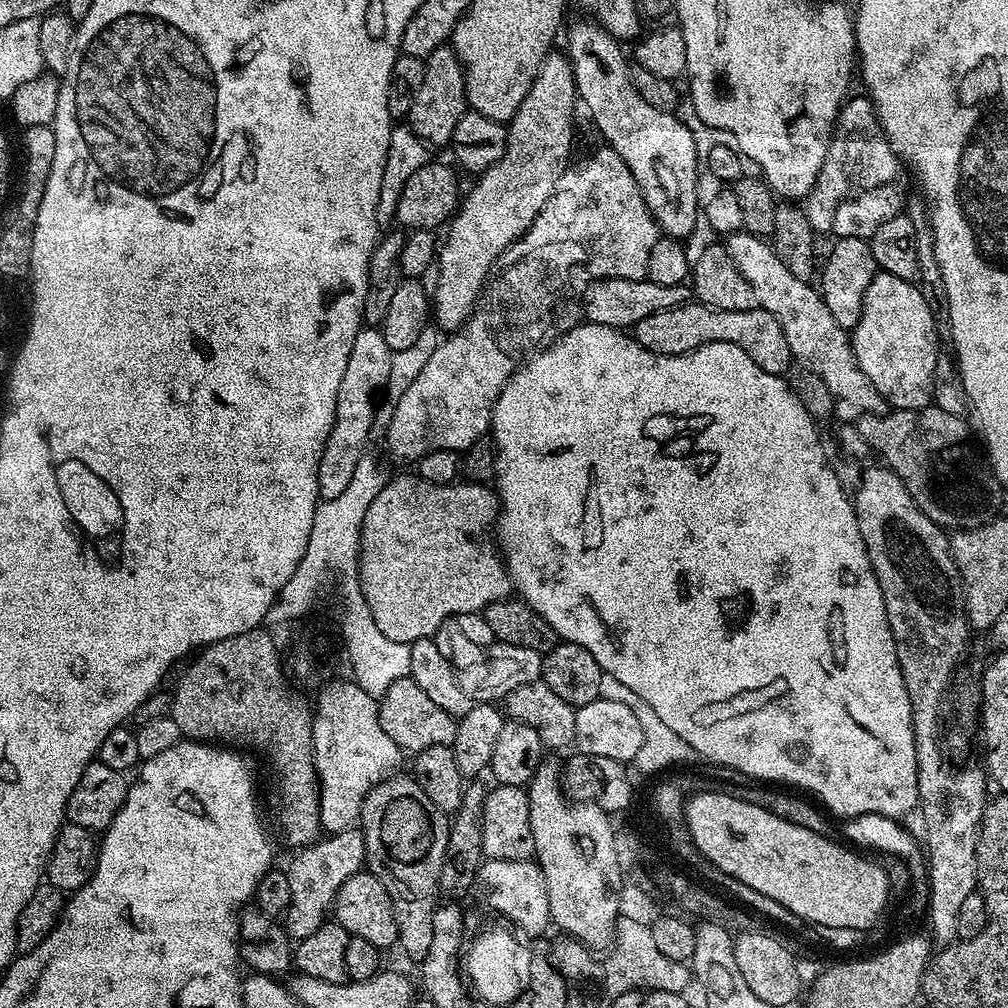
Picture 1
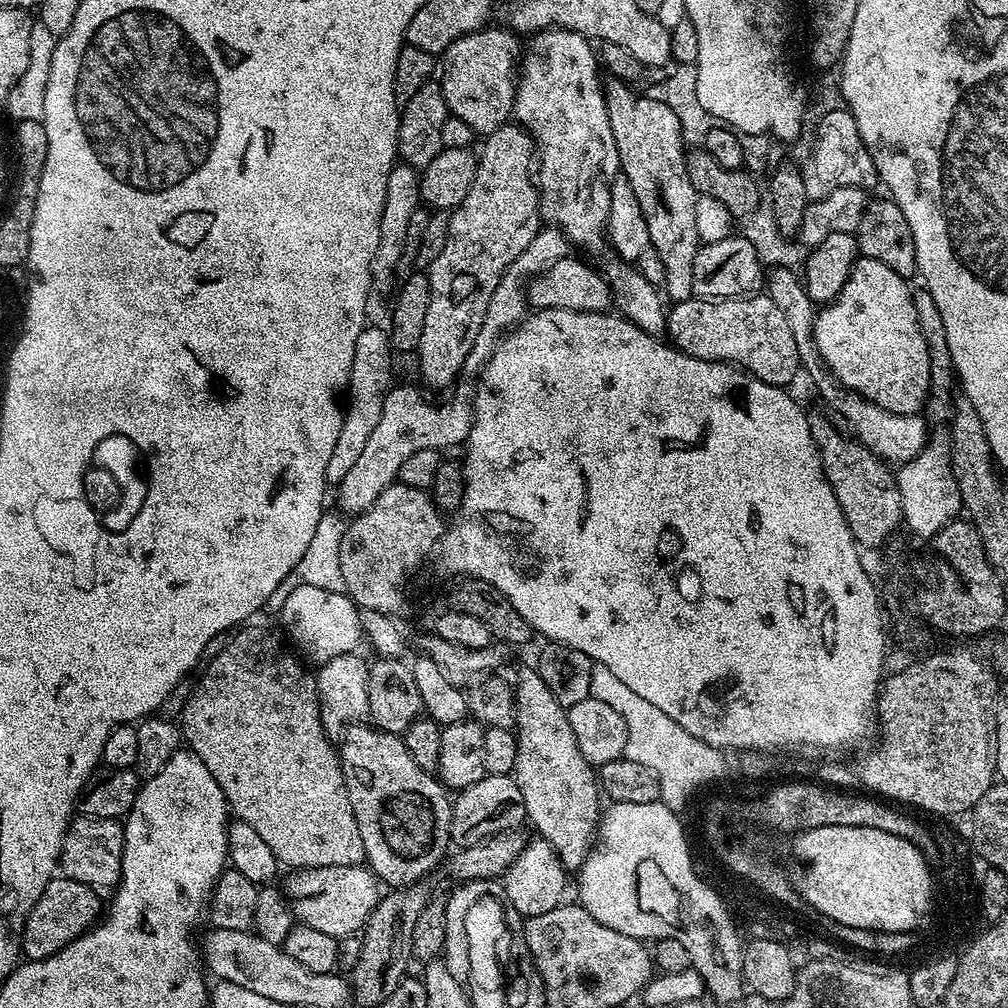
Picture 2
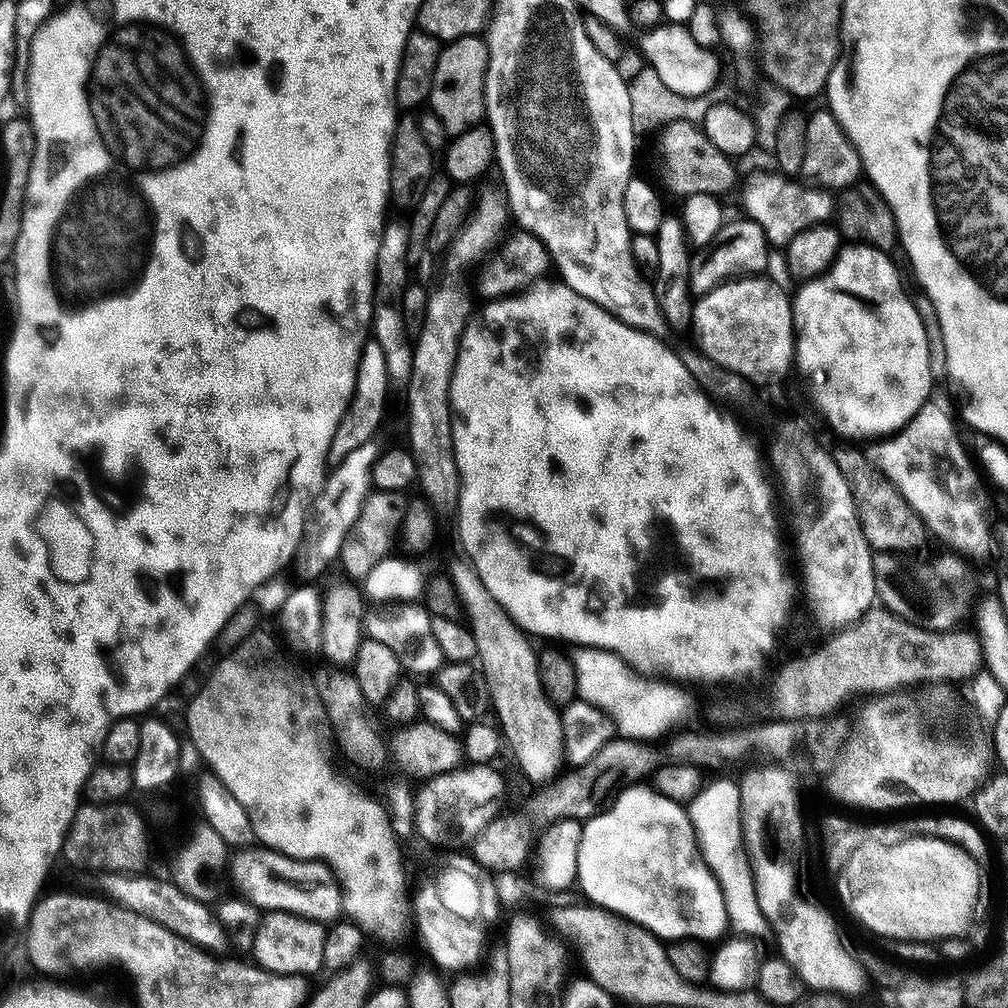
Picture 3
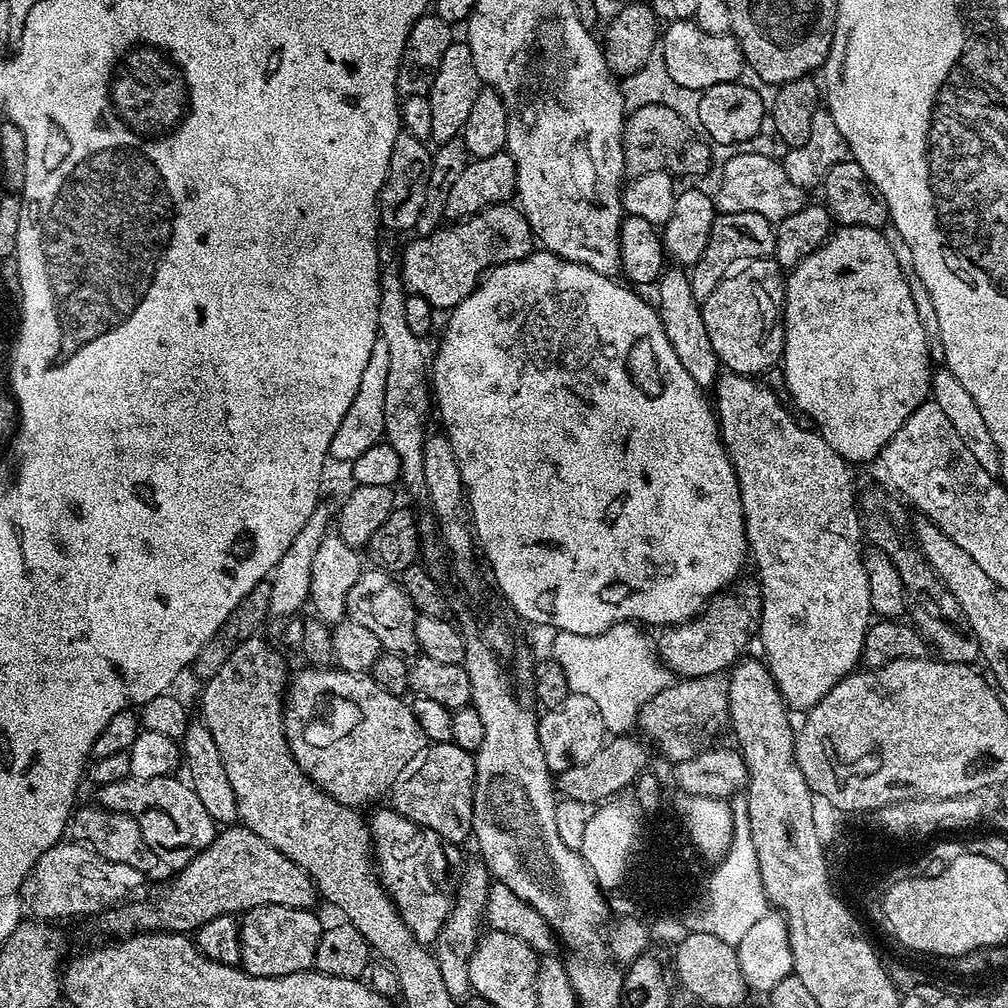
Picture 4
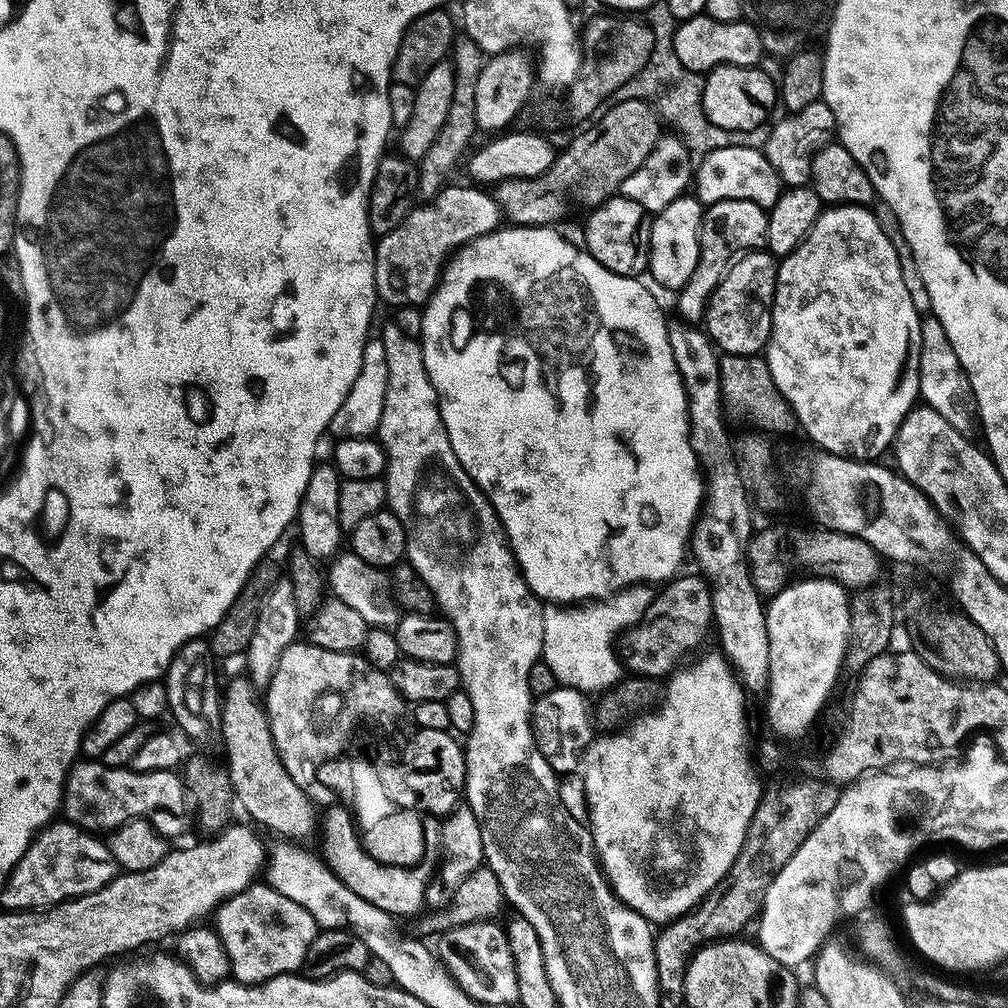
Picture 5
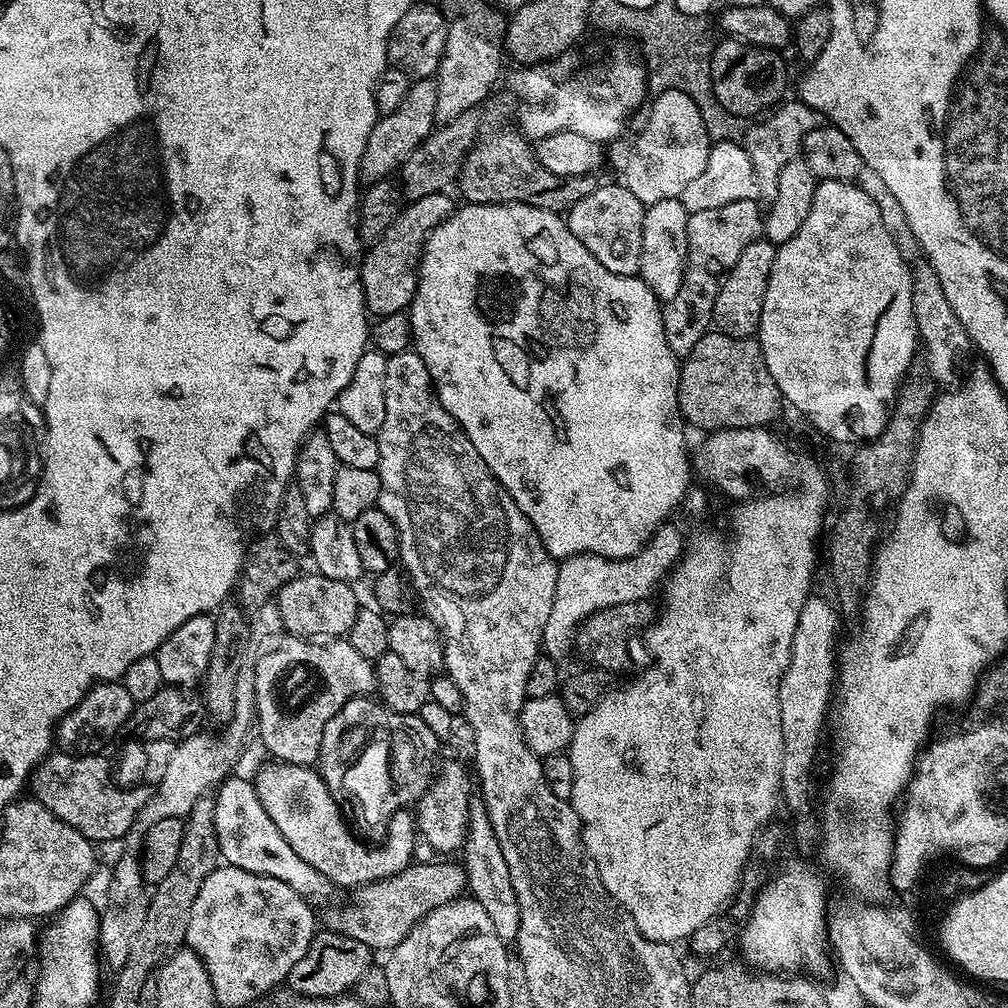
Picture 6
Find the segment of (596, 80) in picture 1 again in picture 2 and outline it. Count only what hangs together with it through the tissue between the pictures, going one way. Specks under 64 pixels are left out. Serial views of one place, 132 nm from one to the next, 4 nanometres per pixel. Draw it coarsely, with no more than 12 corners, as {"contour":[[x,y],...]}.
{"contour":[[604,84],[620,170],[669,301],[693,299],[696,191],[680,116]]}

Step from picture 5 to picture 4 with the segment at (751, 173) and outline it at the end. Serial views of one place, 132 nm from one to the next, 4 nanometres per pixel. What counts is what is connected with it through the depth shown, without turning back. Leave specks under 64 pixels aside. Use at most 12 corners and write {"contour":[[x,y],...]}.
{"contour":[[737,151],[723,161],[717,213],[778,222],[798,214],[805,189],[776,156]]}

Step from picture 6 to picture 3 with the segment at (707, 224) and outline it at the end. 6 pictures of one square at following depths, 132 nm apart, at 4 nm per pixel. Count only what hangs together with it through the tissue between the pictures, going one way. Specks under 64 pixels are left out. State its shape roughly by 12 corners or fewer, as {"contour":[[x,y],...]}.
{"contour":[[729,219],[692,252],[690,286],[702,297],[763,273],[768,239],[758,222]]}

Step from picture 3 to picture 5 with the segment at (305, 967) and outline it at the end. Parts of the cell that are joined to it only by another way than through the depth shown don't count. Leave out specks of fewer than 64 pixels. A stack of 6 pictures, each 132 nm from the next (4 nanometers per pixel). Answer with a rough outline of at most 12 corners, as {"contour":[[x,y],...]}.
{"contour":[[267,882],[214,927],[238,984],[296,974],[314,918]]}

